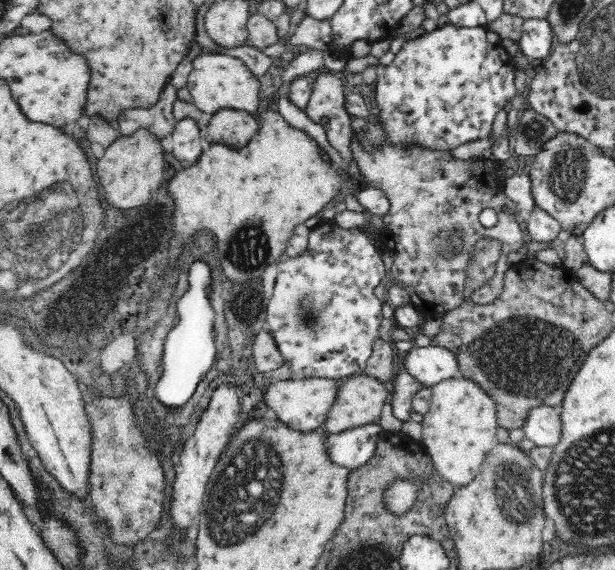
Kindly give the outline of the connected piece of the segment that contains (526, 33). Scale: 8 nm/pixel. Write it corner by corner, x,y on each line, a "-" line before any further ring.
546,18
527,19
524,22
520,39
517,42
506,39
504,49
514,58
516,55
526,55
538,63
550,55
555,45
551,24

